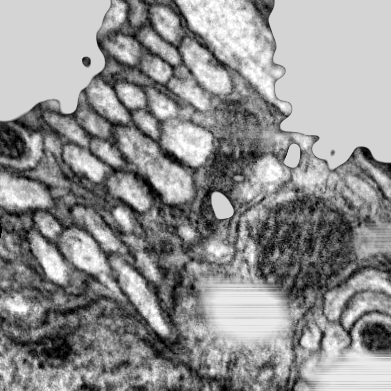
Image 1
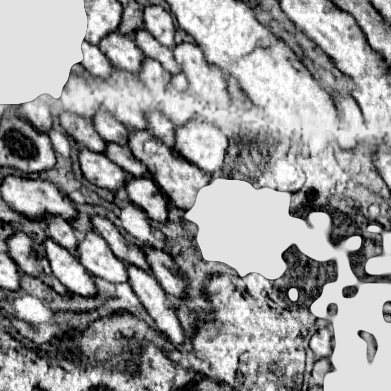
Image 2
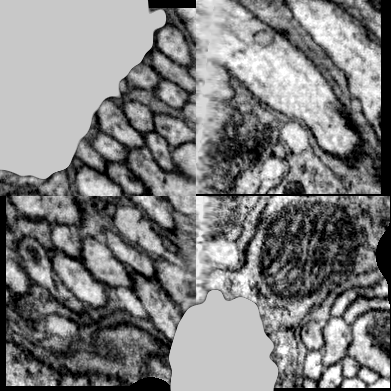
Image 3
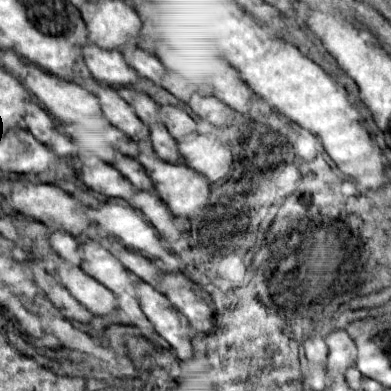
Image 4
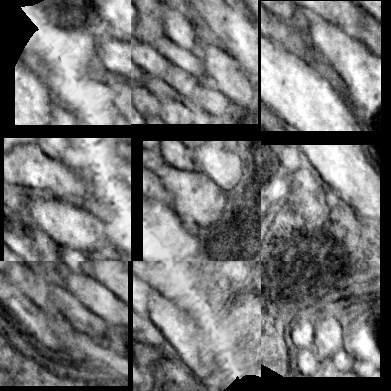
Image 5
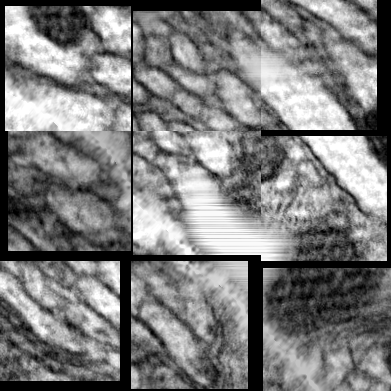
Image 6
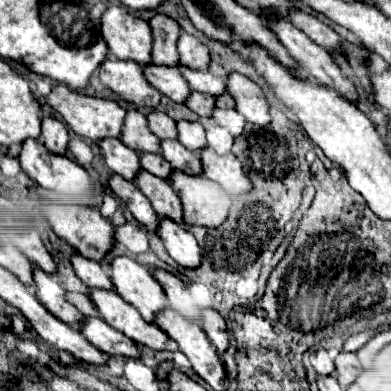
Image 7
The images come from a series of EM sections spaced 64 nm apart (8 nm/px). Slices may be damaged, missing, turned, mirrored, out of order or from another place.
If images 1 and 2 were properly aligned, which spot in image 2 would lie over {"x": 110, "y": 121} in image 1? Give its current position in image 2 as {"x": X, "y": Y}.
{"x": 119, "y": 120}

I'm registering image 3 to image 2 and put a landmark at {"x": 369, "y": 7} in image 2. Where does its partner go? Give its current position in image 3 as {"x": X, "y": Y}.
{"x": 368, "y": 0}

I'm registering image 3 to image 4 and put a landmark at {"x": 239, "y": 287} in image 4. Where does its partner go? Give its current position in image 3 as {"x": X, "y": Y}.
{"x": 237, "y": 277}

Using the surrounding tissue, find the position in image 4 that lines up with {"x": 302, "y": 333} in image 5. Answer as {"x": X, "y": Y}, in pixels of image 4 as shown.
{"x": 317, "y": 353}

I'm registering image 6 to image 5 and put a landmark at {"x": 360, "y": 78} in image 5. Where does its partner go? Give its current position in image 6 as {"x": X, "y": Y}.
{"x": 354, "y": 76}

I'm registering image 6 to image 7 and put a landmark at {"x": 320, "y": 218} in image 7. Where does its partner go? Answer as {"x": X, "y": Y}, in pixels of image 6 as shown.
{"x": 309, "y": 218}

